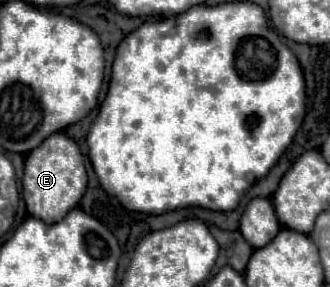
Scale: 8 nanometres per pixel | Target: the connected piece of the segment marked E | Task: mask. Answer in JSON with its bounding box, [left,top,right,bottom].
[22,132,88,224]

